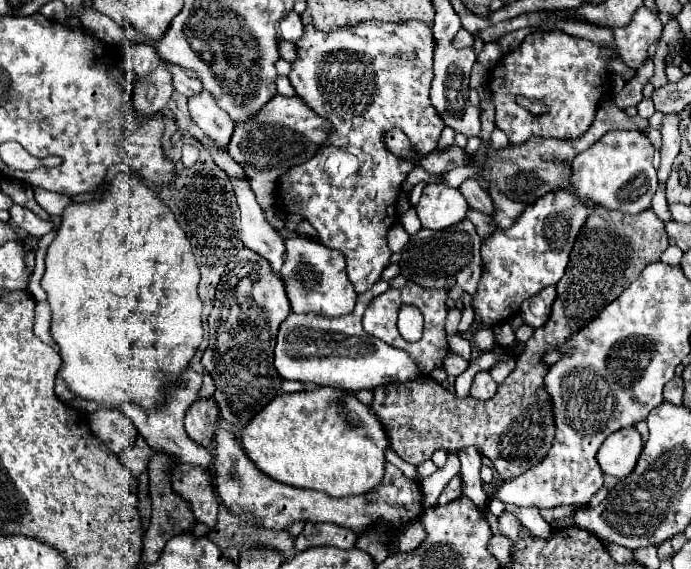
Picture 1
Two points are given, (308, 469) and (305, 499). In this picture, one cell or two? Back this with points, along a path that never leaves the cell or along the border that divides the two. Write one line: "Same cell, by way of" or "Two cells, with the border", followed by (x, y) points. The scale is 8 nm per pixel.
Two cells, with the border (254, 464), (263, 474), (266, 474), (266, 477), (289, 486), (294, 486), (295, 488), (318, 490), (335, 498), (361, 494)

